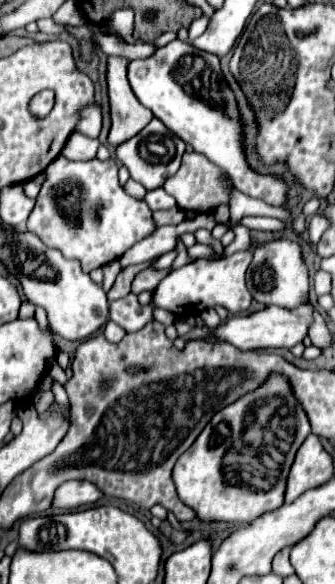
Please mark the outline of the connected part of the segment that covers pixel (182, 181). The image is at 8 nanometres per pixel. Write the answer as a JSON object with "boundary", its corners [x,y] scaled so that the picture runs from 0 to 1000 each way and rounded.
{"boundary":[[[564,260],[564,264],[546,264],[540,288],[516,301],[504,301],[493,308],[487,322],[493,322],[499,332],[510,332],[528,342],[534,356],[618,366],[642,353],[684,346],[684,332],[678,332],[678,322],[672,322],[666,308],[660,308],[660,298],[666,298],[666,291],[654,291],[642,281],[630,281],[618,274],[618,267],[588,264],[588,260]]]}

